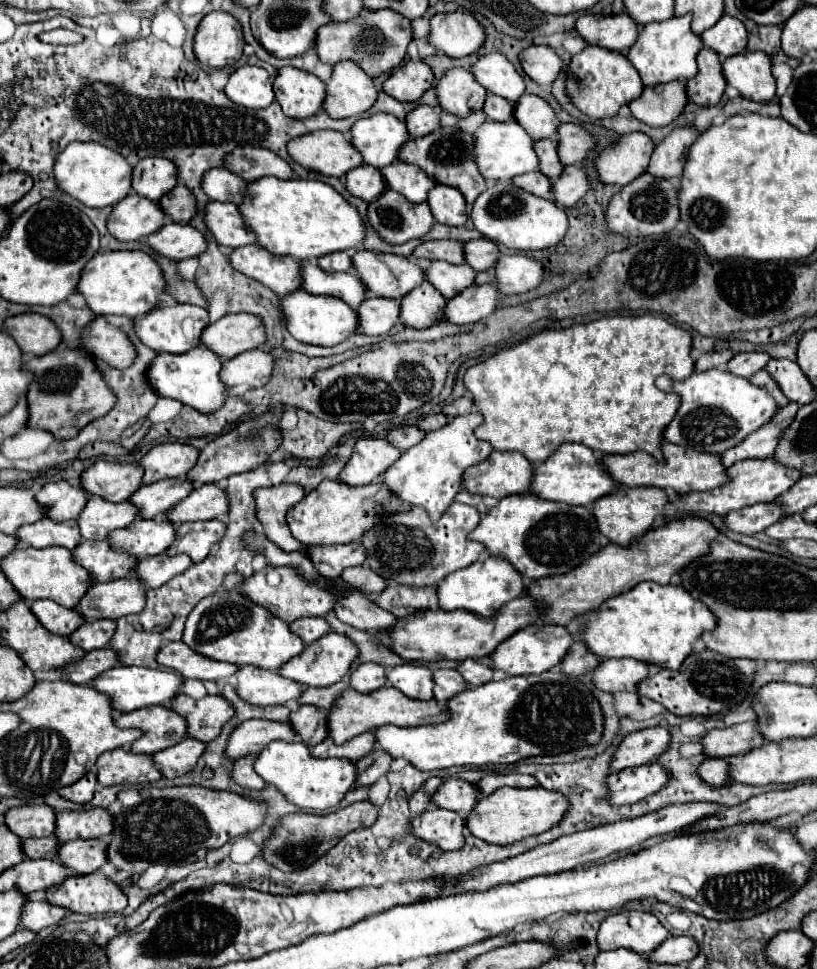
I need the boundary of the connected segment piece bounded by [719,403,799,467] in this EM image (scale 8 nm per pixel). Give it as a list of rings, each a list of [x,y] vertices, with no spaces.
[[[789,403],[787,407],[779,409],[771,417],[769,423],[765,423],[761,429],[747,435],[747,439],[743,439],[737,447],[731,447],[729,451],[723,451],[719,455],[723,467],[731,467],[733,463],[743,461],[743,459],[771,457],[771,453],[777,447],[777,435],[781,435],[781,431],[785,431],[785,427],[789,427],[789,423],[793,421],[793,415],[797,413],[797,409],[799,409],[797,403]]]

